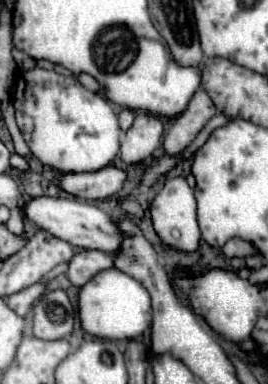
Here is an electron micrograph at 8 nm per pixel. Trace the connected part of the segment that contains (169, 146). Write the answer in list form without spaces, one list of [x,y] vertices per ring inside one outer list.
[[[199,88],[193,100],[189,102],[189,108],[175,120],[175,124],[167,132],[163,142],[165,154],[179,154],[181,150],[185,150],[207,124],[207,120],[211,120],[215,114],[217,110],[213,100],[207,96],[203,88]]]

